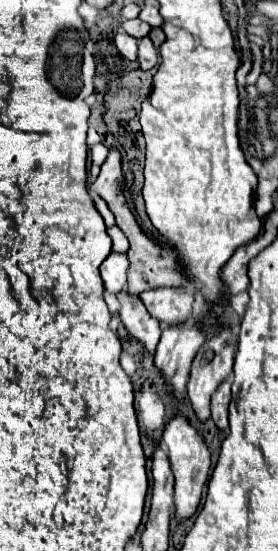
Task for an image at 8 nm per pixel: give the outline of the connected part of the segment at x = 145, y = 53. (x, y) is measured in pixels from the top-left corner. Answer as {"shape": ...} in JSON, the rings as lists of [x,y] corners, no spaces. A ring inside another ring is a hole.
{"shape":[[[142,37],[138,41],[138,61],[140,61],[142,71],[148,71],[158,63],[158,51],[154,49],[154,45],[148,37]]]}

